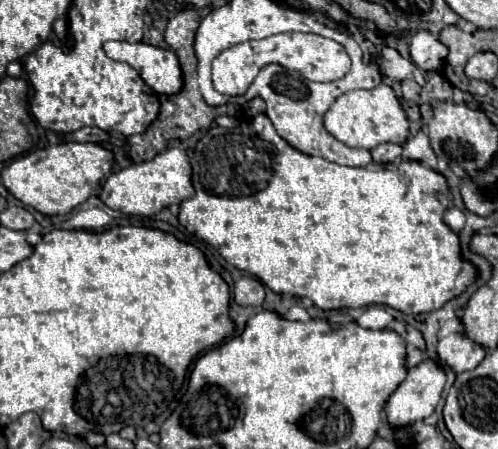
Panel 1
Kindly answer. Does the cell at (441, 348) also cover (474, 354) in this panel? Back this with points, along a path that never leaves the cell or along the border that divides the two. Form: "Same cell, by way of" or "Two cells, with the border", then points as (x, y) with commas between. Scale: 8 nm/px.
Same cell, by way of (468, 366)

